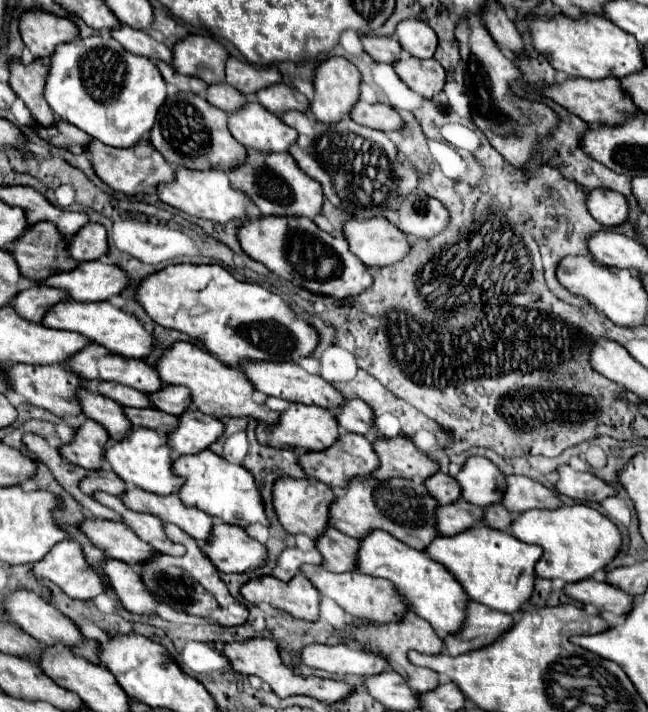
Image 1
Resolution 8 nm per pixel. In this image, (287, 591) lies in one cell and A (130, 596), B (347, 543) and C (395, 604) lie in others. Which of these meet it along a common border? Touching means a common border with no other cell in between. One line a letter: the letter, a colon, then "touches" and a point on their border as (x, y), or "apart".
A: apart
B: apart
C: touches (310, 582)

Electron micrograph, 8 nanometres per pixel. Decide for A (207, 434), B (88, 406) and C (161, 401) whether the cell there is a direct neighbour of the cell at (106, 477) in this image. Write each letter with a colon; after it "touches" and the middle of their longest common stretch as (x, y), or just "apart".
A: apart
B: apart
C: apart

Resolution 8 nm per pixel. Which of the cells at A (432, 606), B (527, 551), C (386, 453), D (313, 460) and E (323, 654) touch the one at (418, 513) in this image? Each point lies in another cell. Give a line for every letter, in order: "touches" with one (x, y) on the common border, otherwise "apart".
A: touches (393, 536)
B: touches (430, 542)
C: touches (396, 477)
D: touches (353, 477)
E: apart

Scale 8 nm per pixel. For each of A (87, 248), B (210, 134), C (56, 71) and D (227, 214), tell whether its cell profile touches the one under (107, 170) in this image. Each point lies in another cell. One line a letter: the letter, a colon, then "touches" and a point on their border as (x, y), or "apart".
A: apart
B: touches (161, 155)
C: touches (120, 147)
D: touches (170, 182)

